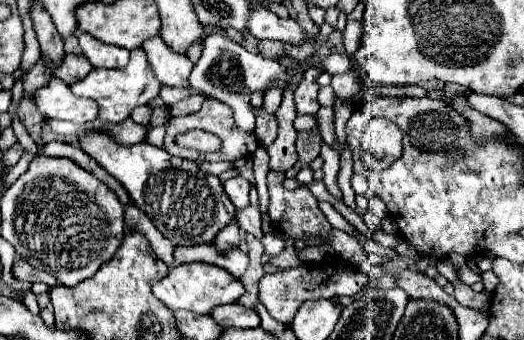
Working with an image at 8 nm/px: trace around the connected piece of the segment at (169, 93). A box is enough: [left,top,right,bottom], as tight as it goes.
[159,87,206,106]

